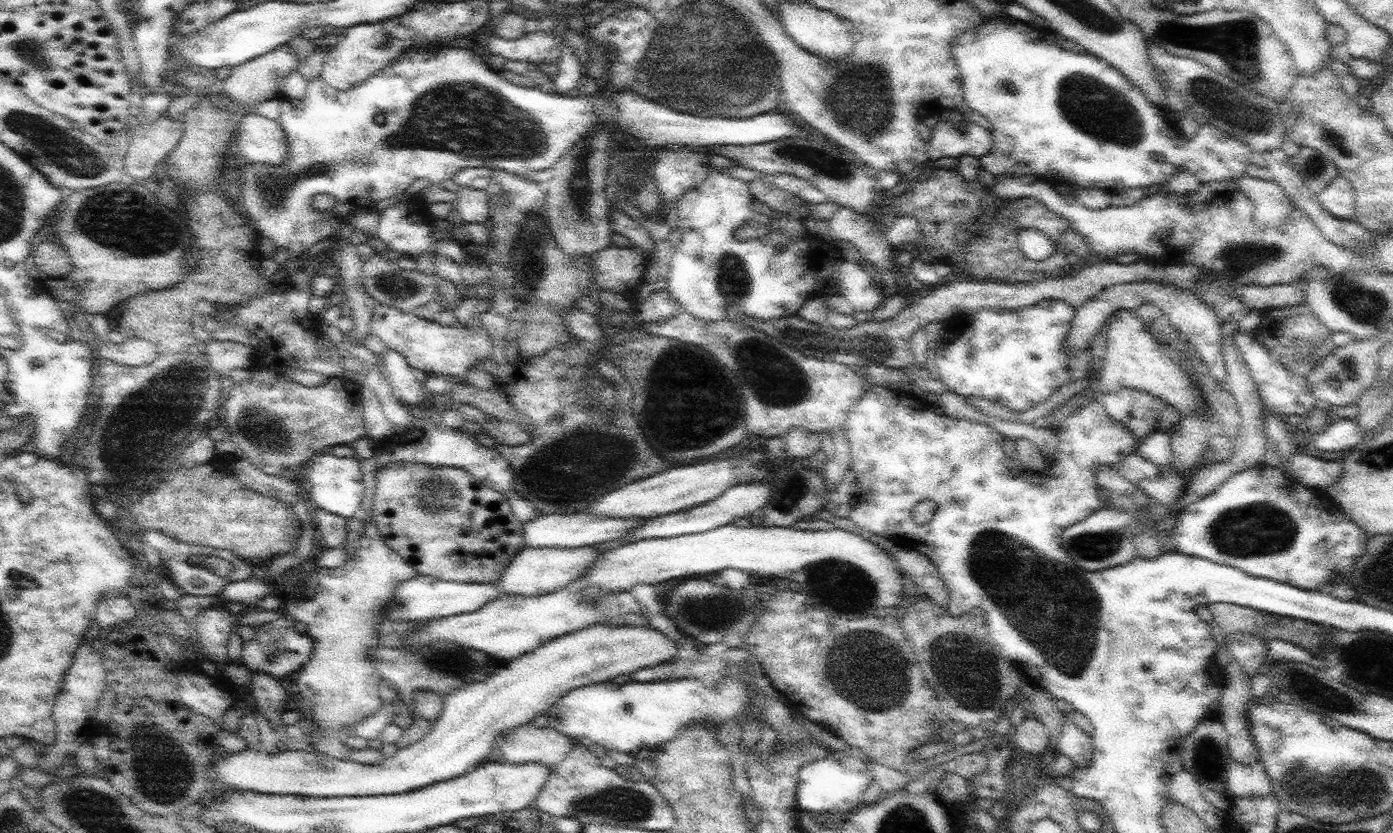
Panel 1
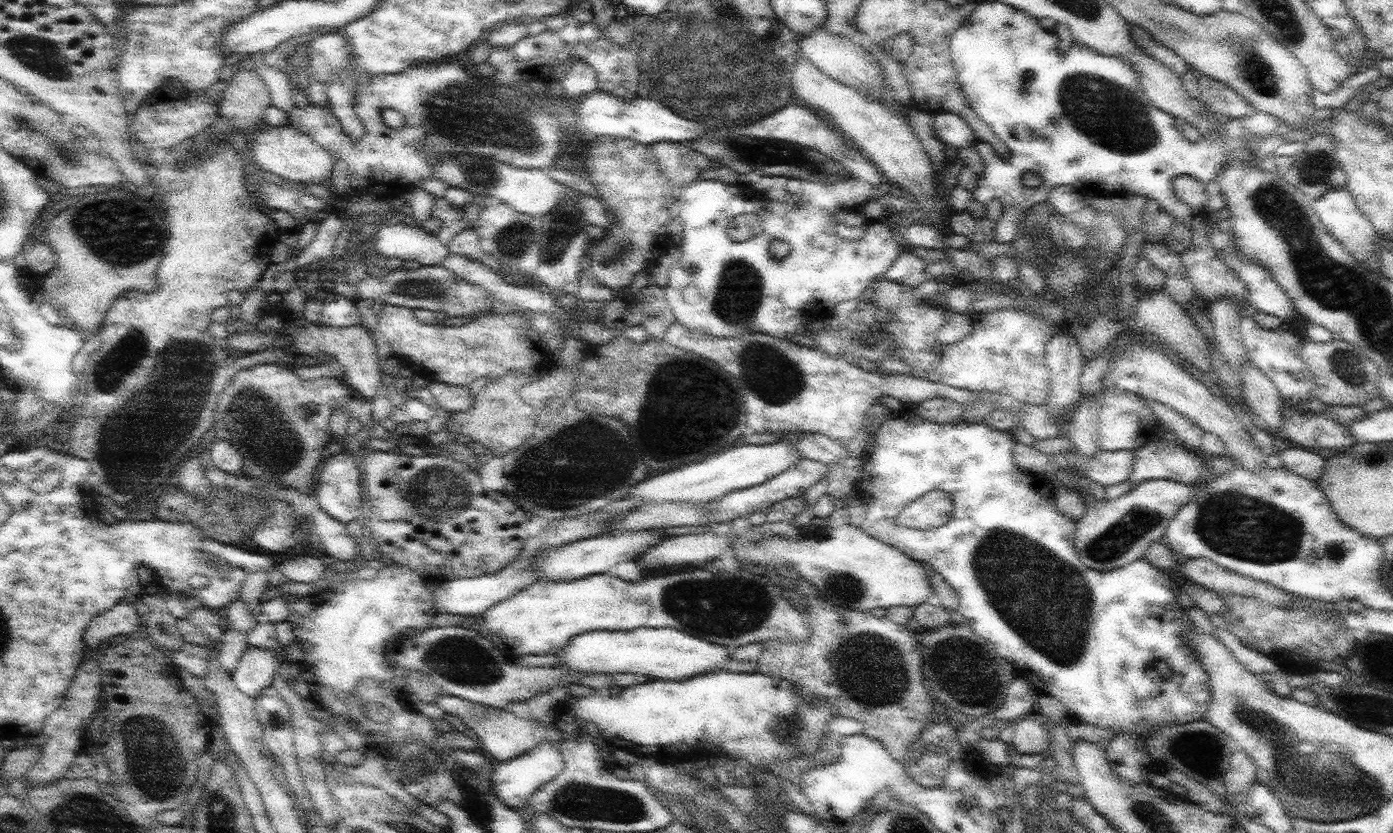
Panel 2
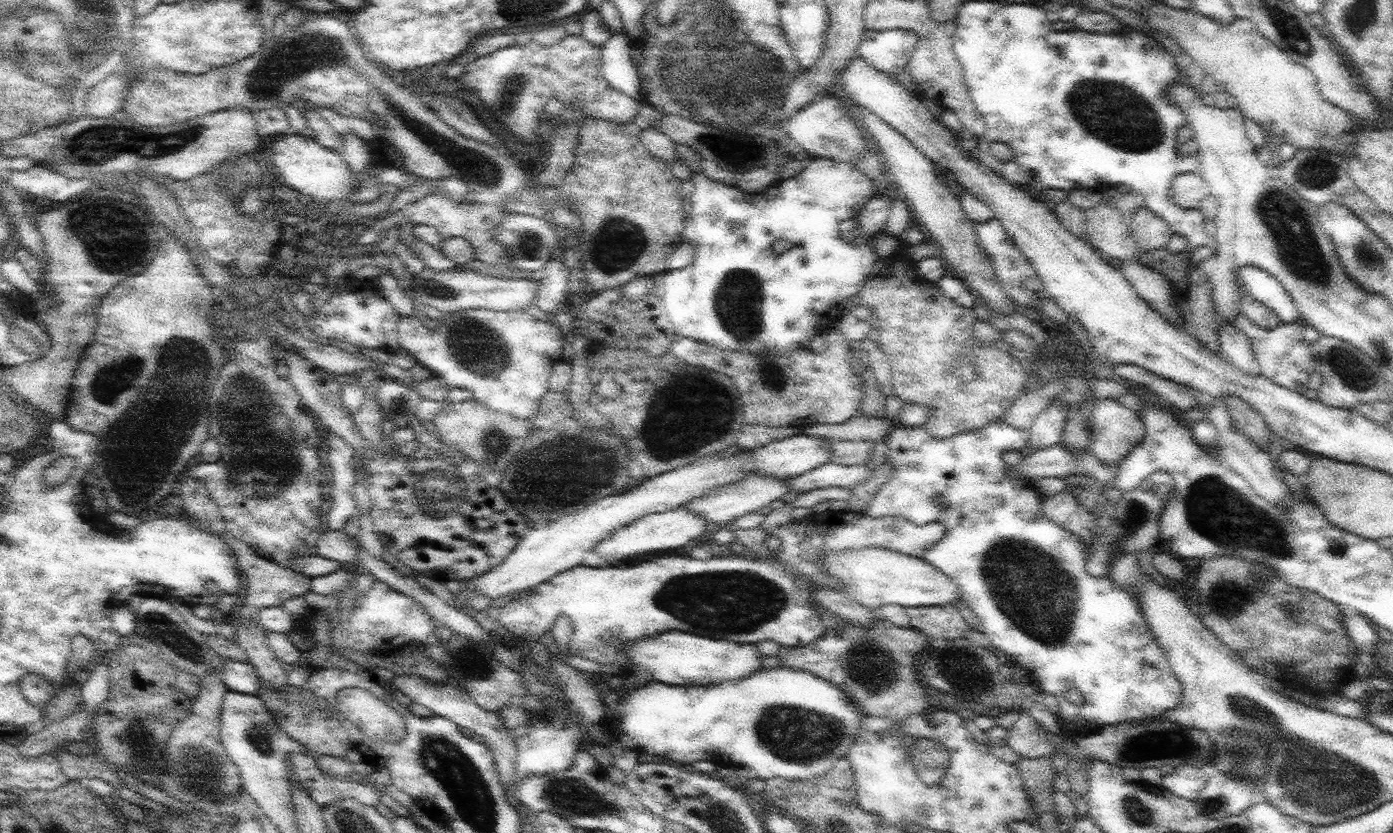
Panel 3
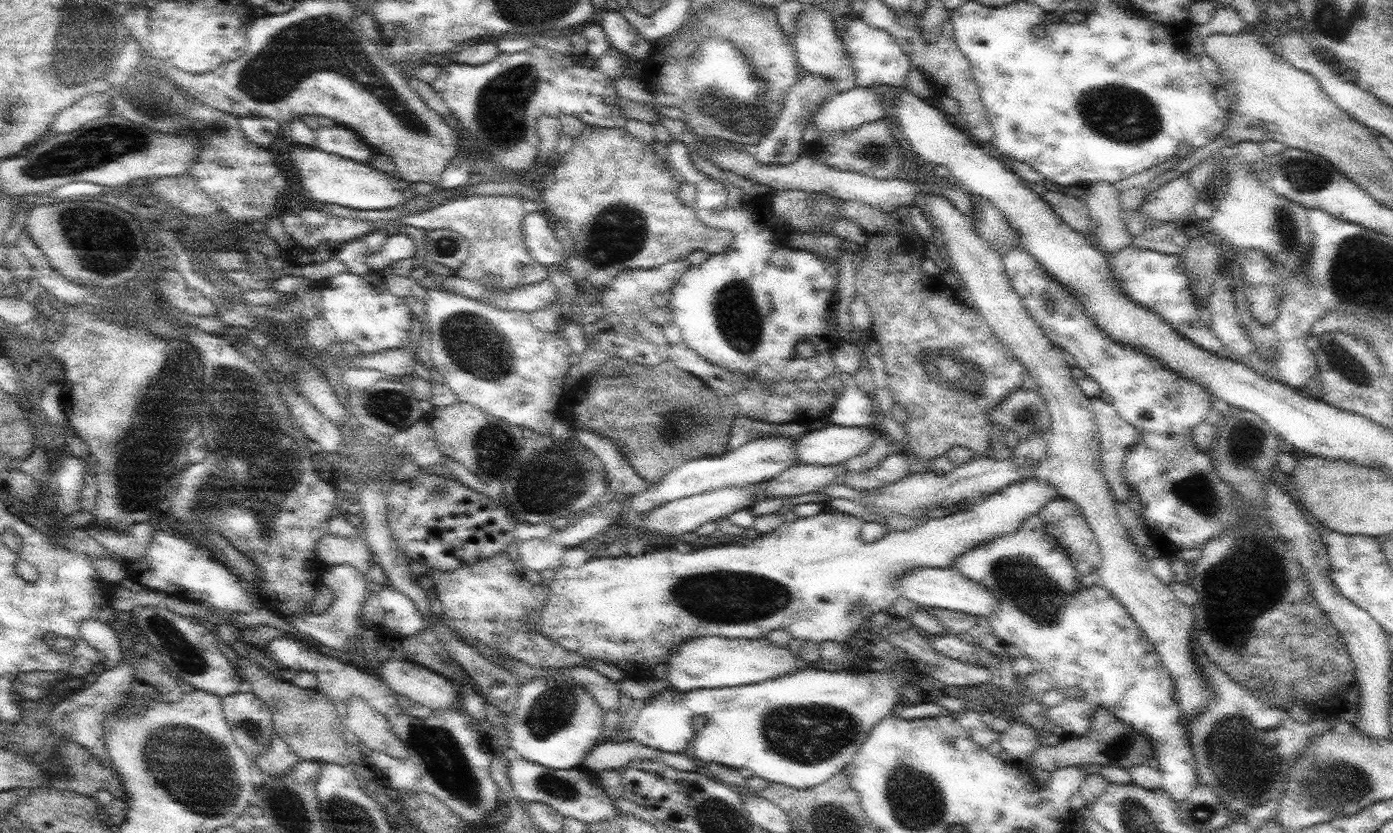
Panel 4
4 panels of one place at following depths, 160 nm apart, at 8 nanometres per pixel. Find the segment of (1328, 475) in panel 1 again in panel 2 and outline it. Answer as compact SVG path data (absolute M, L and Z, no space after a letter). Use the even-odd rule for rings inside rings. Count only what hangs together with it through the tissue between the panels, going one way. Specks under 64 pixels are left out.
M1288 445L1282 447L1279 456L1284 467L1308 480L1320 479L1326 466L1326 458L1320 456L1316 450Z

